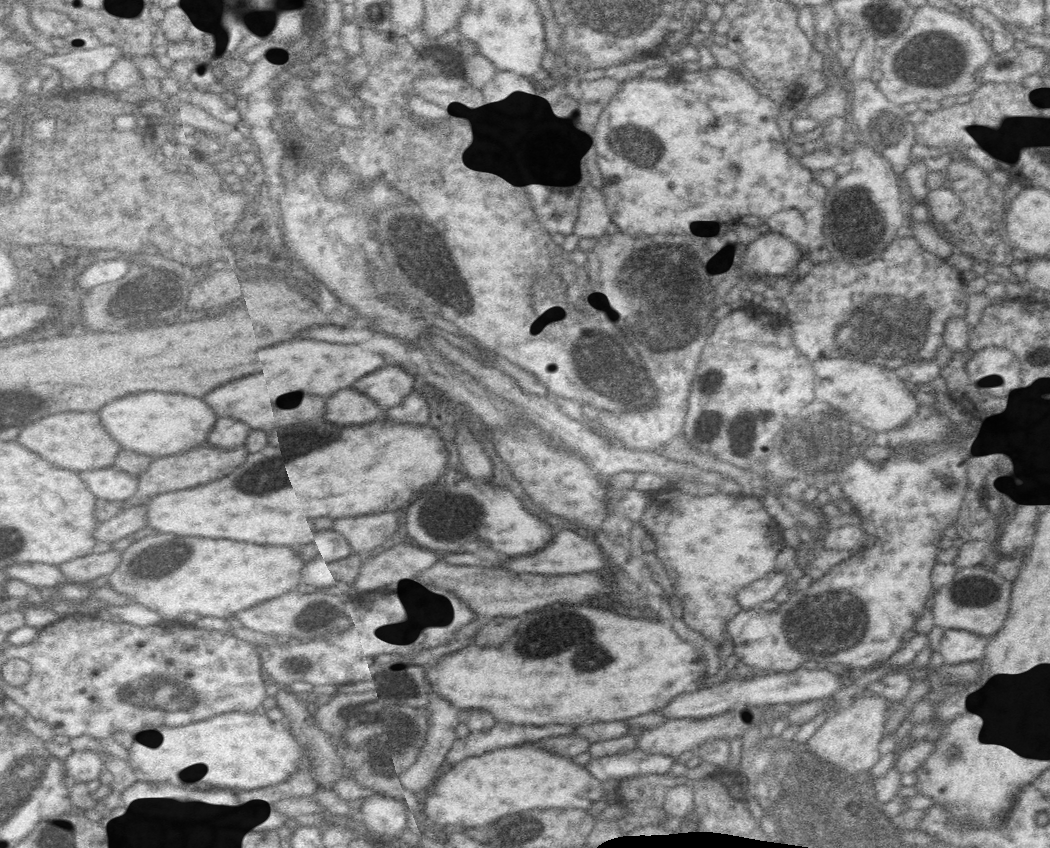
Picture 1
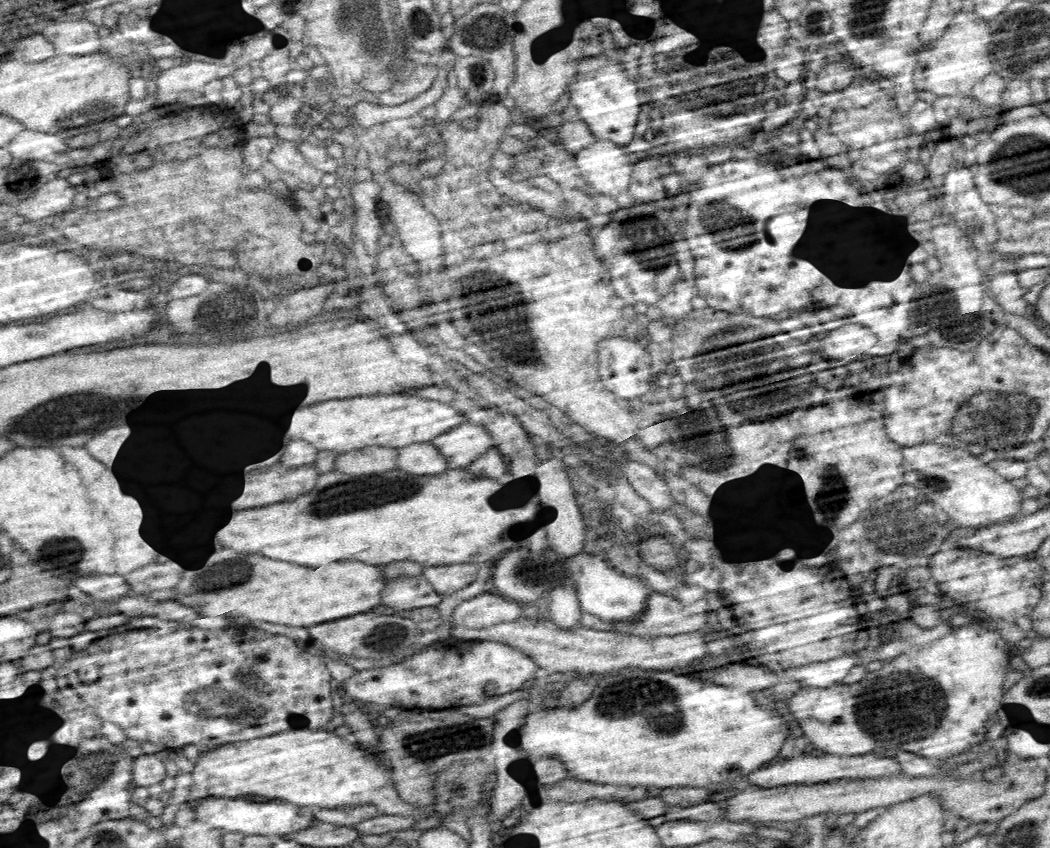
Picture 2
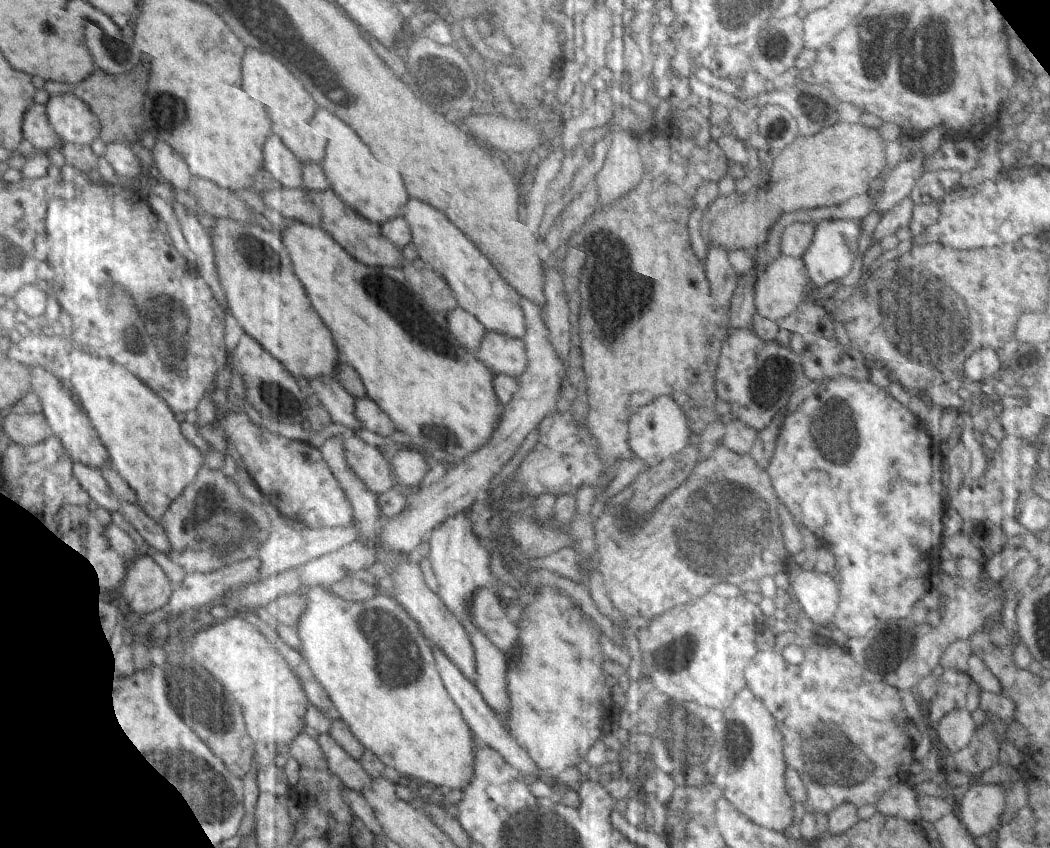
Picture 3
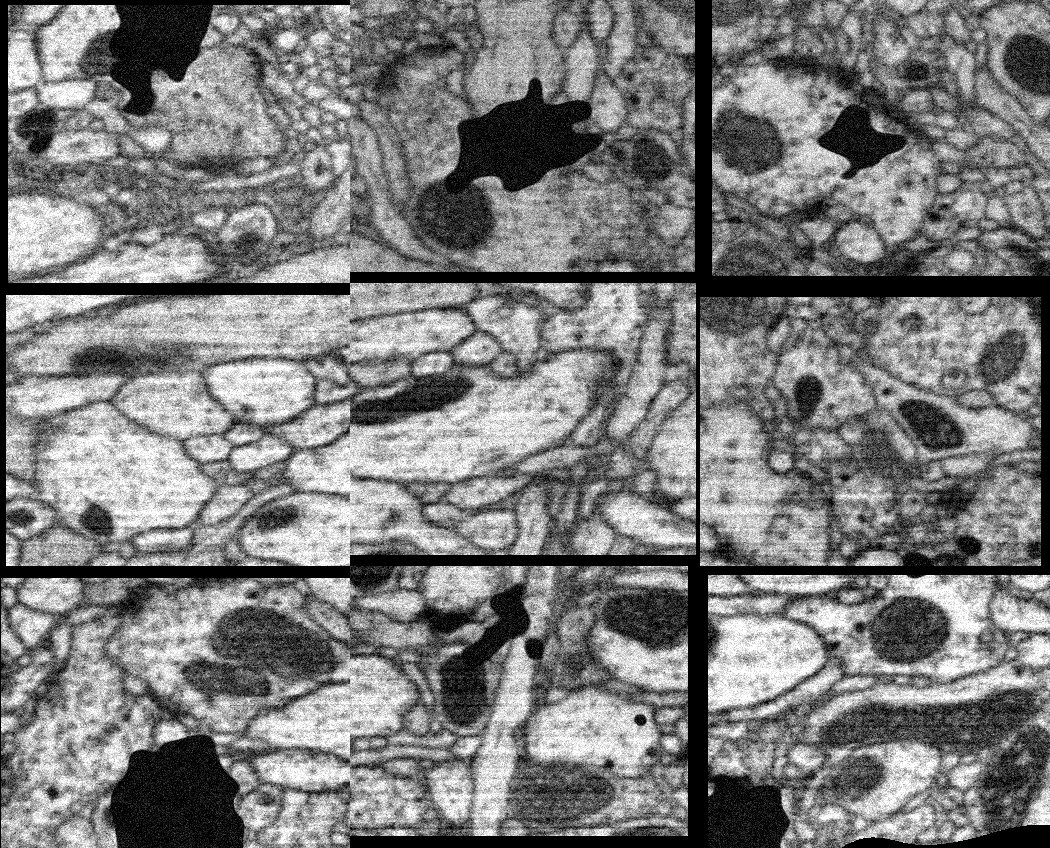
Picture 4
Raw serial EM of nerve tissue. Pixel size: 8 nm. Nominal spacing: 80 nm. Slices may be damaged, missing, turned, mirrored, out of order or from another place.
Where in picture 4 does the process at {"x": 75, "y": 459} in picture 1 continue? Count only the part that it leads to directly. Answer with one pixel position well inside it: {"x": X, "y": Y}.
{"x": 177, "y": 404}

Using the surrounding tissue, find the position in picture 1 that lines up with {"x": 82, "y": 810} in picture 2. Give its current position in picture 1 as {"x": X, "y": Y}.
{"x": 26, "y": 810}

